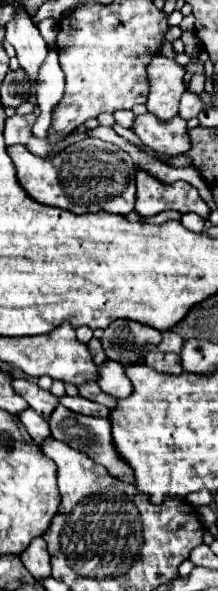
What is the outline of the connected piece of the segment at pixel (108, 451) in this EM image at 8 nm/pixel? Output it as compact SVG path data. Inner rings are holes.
M57 406L55 412L51 414L49 418L49 426L51 426L51 434L55 440L61 440L65 442L67 446L75 448L75 450L81 450L81 452L87 452L91 454L89 458L95 460L97 464L105 466L107 472L121 480L121 482L127 482L127 484L135 484L135 476L133 476L133 468L119 456L119 452L115 450L115 444L113 444L113 436L111 436L111 422L109 418L91 418L91 416L83 416L83 414L75 414L71 410L67 410L65 406Z

